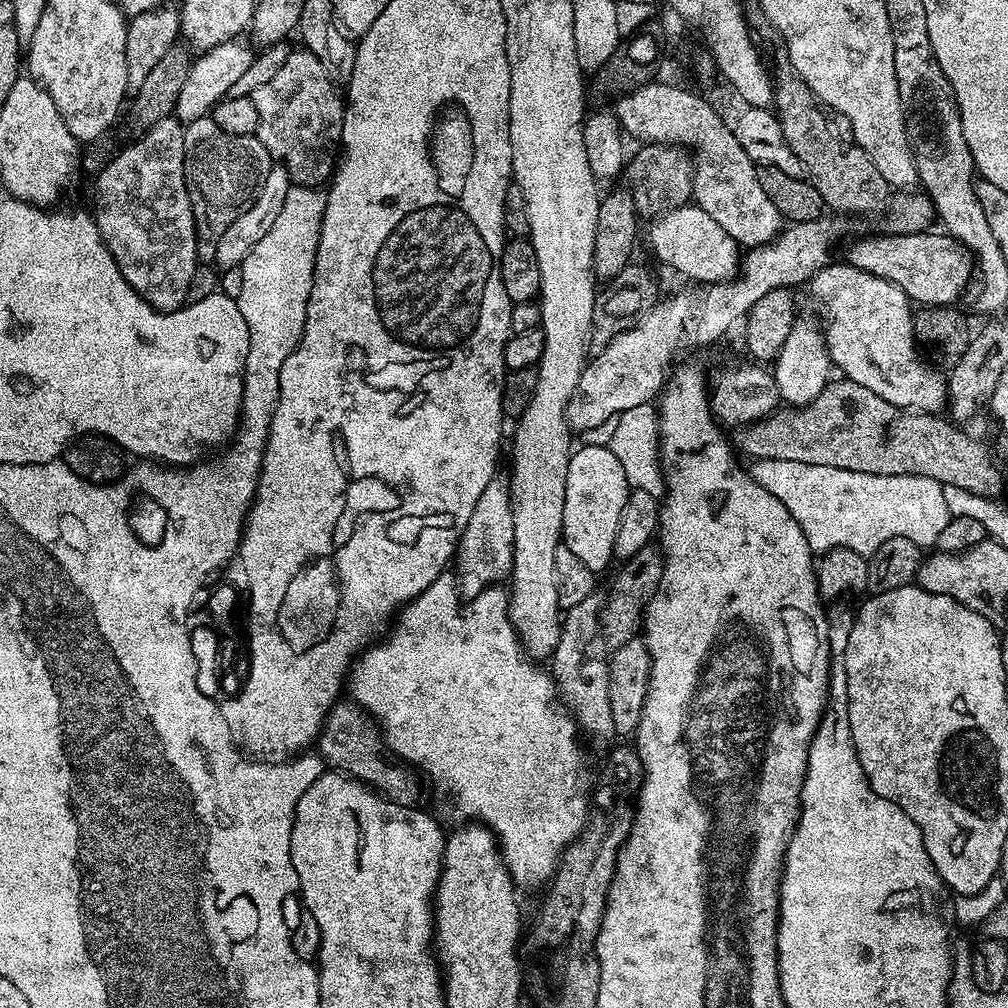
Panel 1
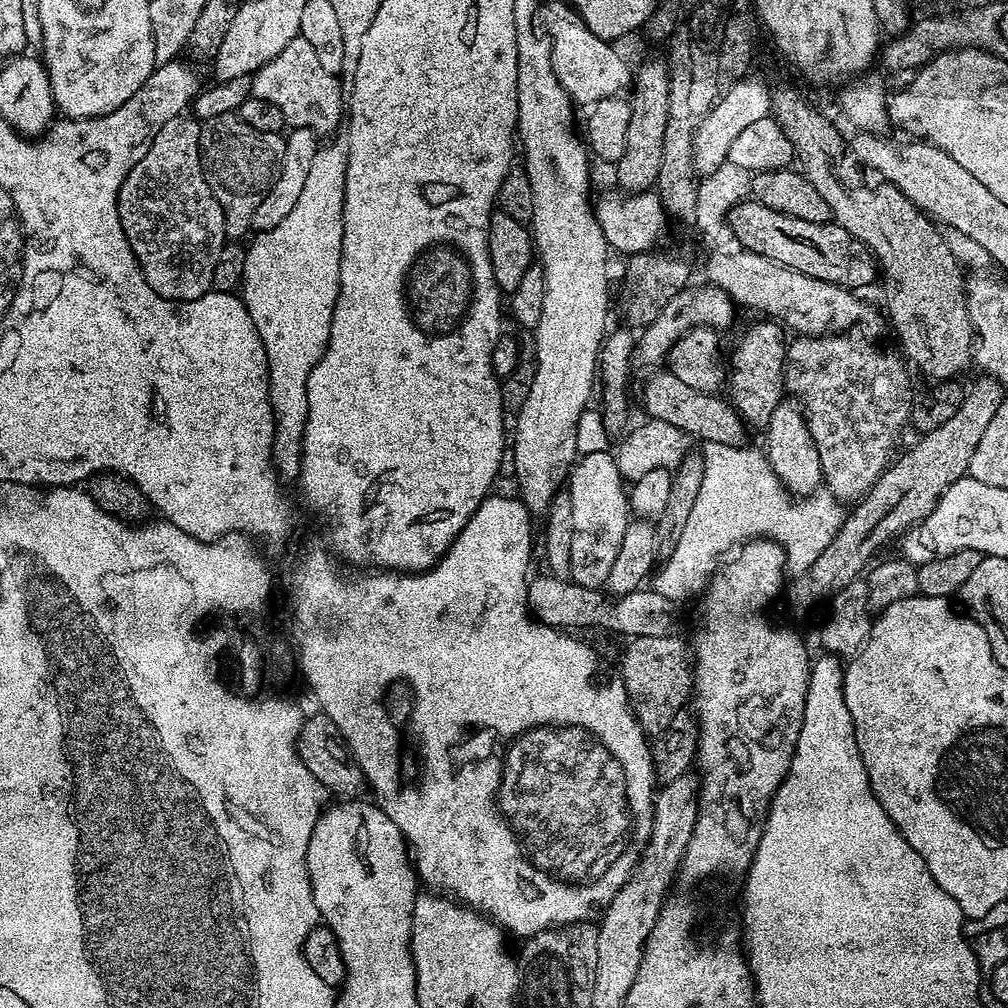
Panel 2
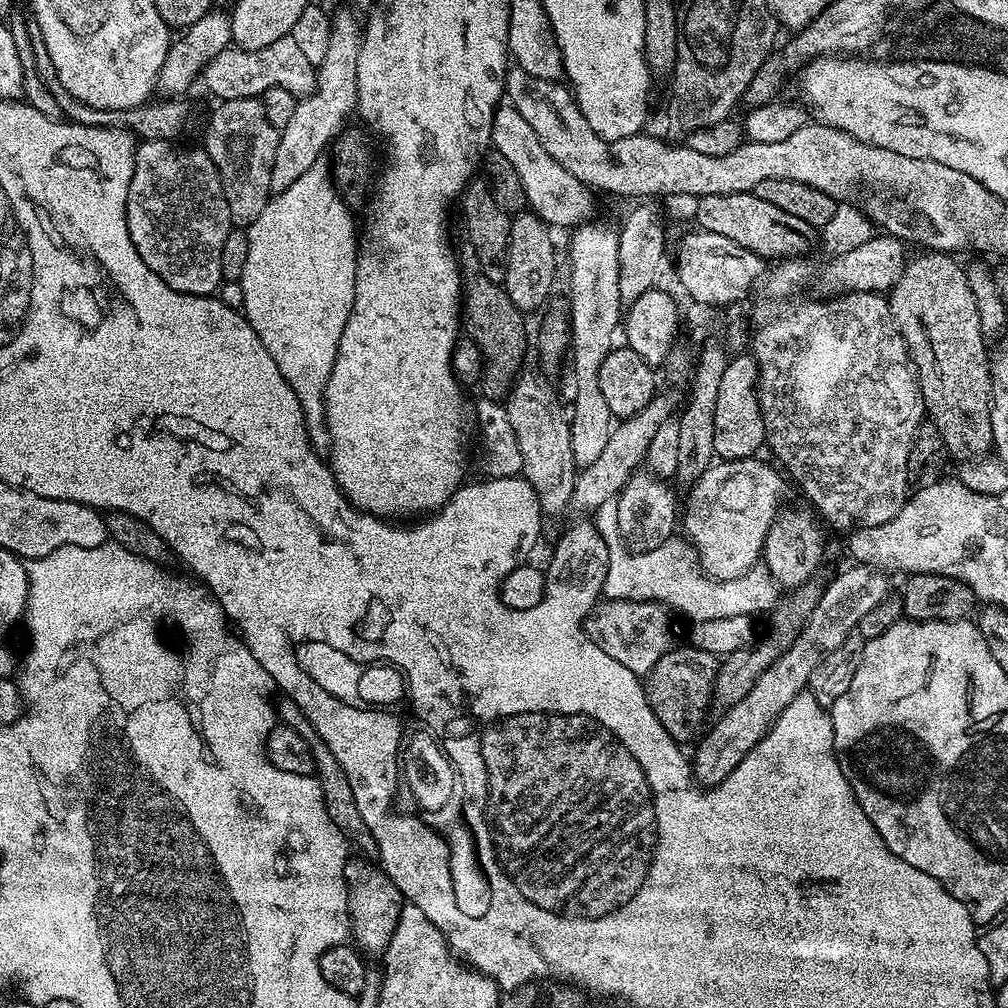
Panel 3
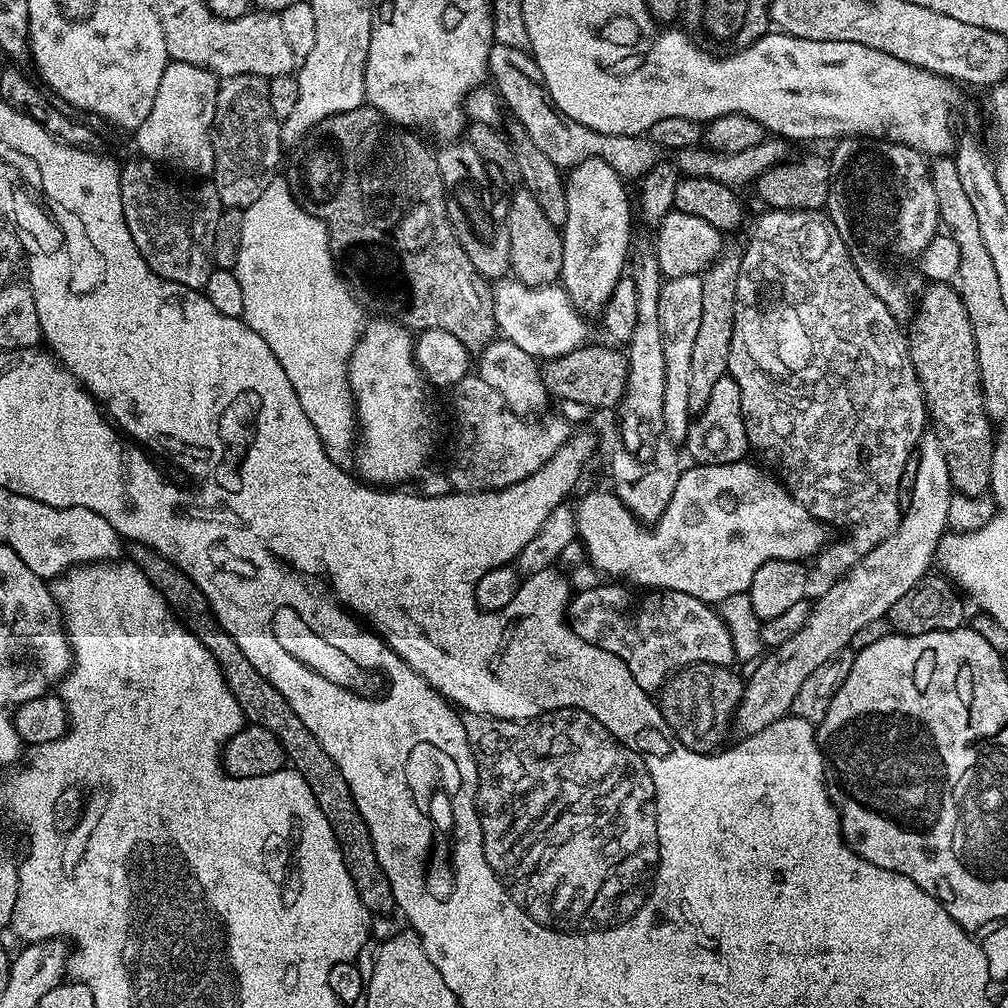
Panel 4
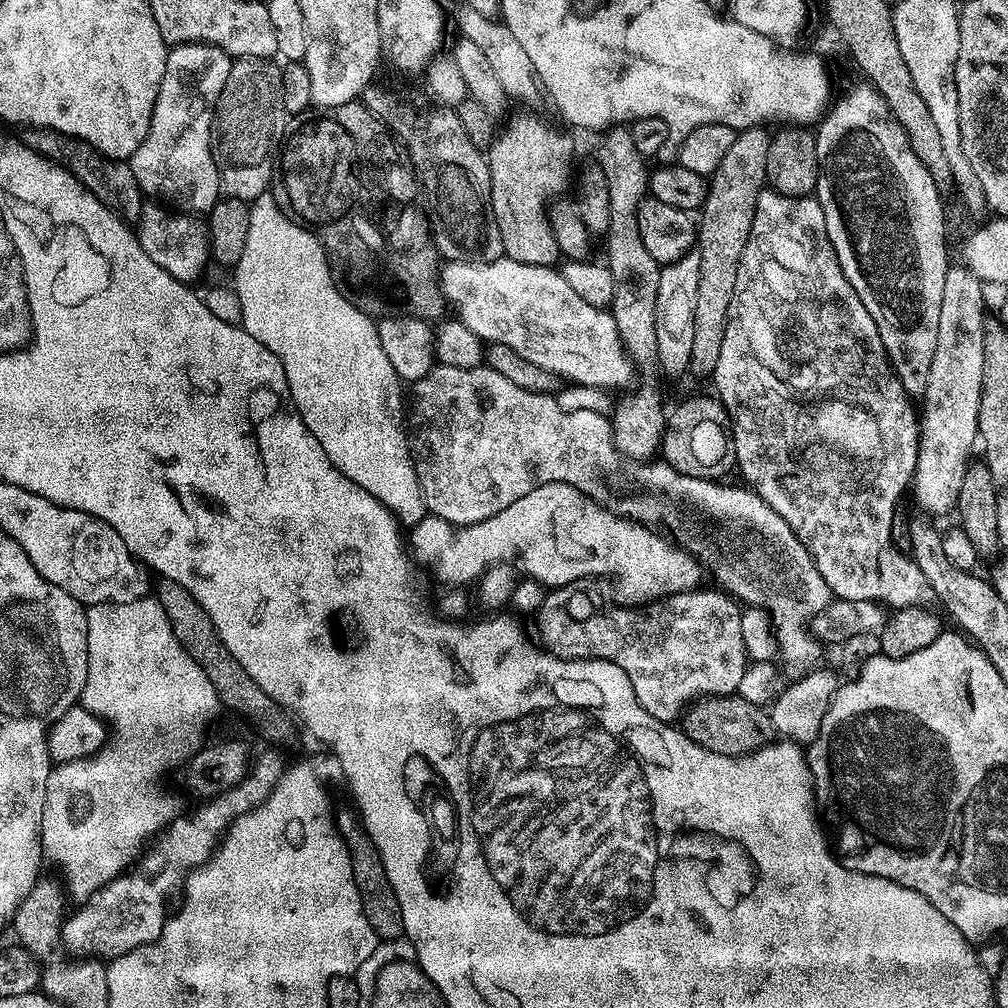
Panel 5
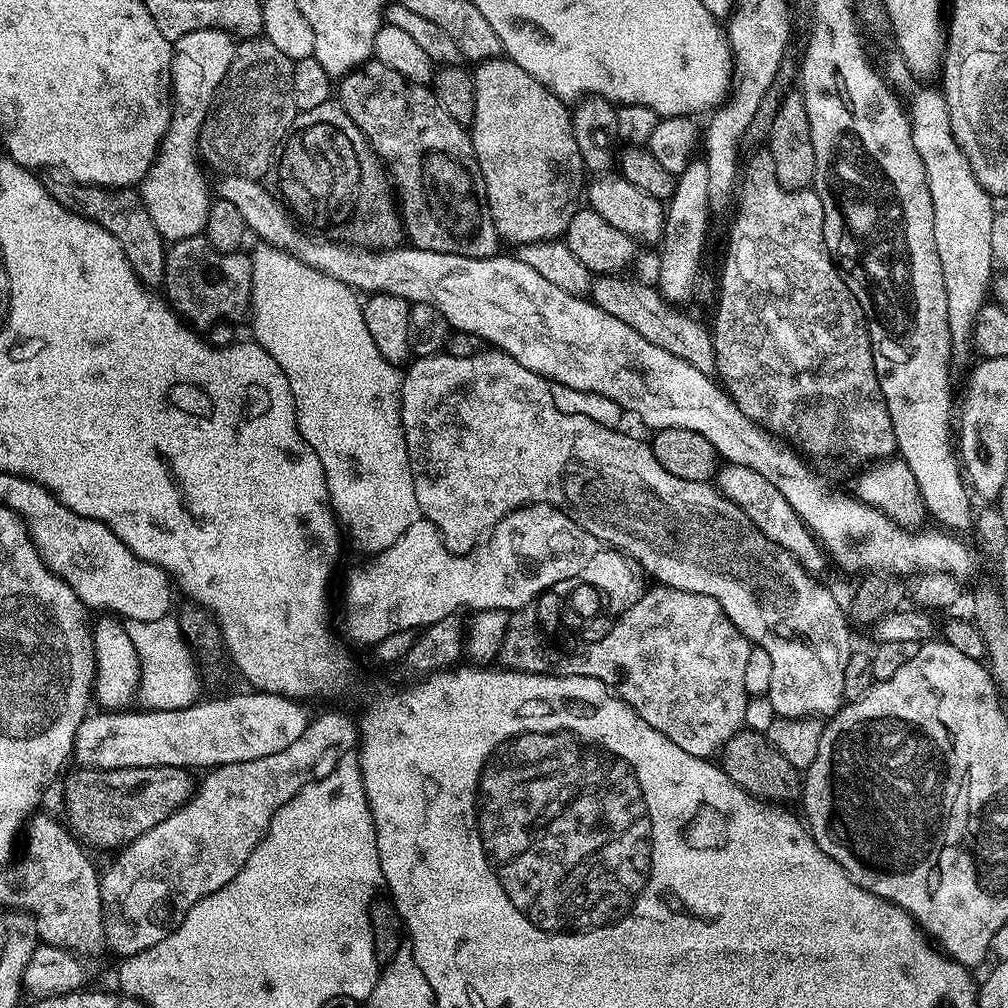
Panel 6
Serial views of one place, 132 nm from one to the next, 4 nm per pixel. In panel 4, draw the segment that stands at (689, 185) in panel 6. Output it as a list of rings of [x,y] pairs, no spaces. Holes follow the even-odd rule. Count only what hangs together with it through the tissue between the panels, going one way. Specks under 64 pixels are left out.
[[[679,276],[673,280],[665,279],[660,286],[660,293],[658,294],[658,322],[662,330],[662,354],[666,354],[666,391],[662,394],[662,418],[666,422],[666,434],[671,438],[672,443],[680,446],[687,441],[688,426],[693,419],[694,413],[690,410],[690,357],[694,351],[694,342],[698,335],[698,325],[702,323],[702,279],[700,276]]]

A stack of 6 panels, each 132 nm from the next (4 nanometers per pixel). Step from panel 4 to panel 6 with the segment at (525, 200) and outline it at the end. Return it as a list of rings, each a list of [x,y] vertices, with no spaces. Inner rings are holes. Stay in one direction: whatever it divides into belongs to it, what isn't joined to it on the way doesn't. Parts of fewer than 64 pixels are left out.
[[[507,58],[479,61],[475,65],[472,81],[476,89],[470,135],[476,161],[482,170],[494,230],[505,245],[543,244],[563,237],[586,188],[584,159],[574,138],[569,105],[542,86],[538,78],[526,74],[522,66]]]

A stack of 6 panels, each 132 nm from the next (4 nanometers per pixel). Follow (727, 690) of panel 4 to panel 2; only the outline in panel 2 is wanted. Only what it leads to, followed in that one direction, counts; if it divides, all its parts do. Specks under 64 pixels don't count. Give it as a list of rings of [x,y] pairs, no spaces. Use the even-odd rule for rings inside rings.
[[[676,634],[658,638],[633,636],[627,641],[624,657],[620,660],[619,679],[624,681],[624,689],[636,721],[649,737],[660,738],[665,735],[671,719],[681,715],[684,703],[689,703],[694,692],[692,682],[693,661],[690,648],[676,637]]]

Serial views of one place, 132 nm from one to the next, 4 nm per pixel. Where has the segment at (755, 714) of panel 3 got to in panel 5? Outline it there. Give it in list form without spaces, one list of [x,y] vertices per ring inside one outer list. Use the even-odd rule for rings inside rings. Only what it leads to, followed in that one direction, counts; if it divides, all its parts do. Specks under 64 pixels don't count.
[[[963,266],[951,267],[946,274],[946,286],[942,286],[942,307],[938,313],[938,346],[934,346],[934,362],[930,362],[930,374],[926,378],[926,390],[922,394],[924,408],[919,413],[920,445],[916,473],[912,475],[911,491],[924,512],[932,516],[951,513],[962,490],[962,478],[970,463],[968,455],[972,443],[978,440],[978,410],[982,398],[982,370],[984,369],[984,291],[985,285],[972,271]]]

